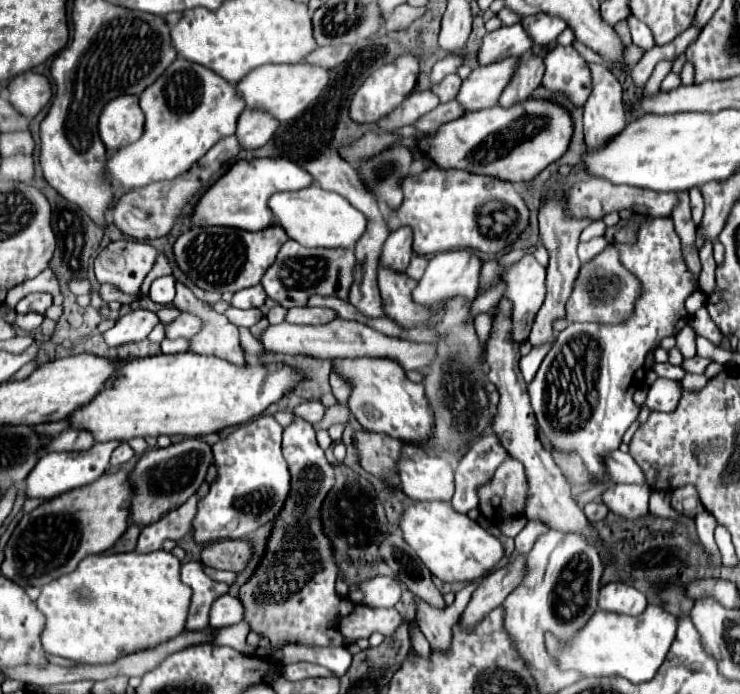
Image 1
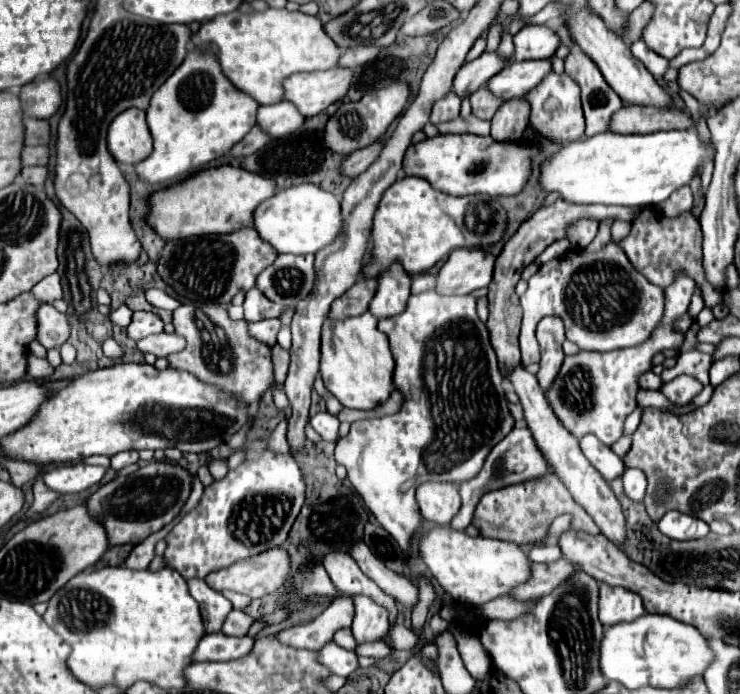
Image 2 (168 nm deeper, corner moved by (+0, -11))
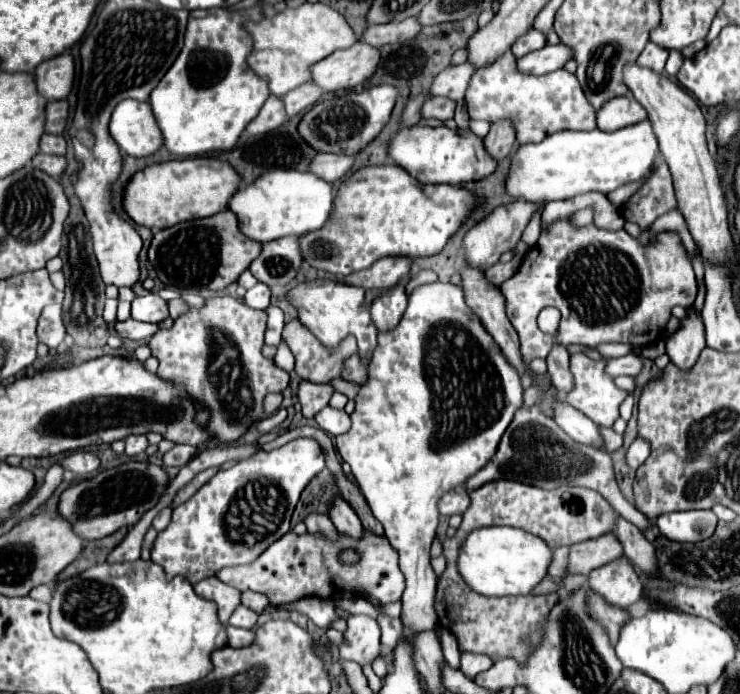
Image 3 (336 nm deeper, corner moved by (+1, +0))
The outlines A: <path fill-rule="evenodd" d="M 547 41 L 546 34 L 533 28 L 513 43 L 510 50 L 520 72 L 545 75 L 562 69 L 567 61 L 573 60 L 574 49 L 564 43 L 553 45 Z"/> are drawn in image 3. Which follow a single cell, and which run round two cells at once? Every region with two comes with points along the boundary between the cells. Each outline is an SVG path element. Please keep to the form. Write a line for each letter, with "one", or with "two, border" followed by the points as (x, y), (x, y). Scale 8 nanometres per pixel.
A: two, border (547, 44), (537, 50), (532, 50), (517, 60)

